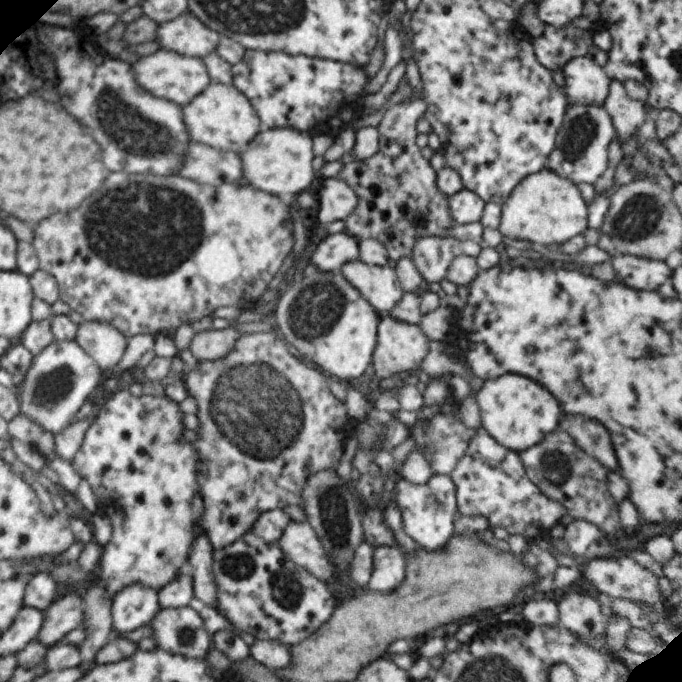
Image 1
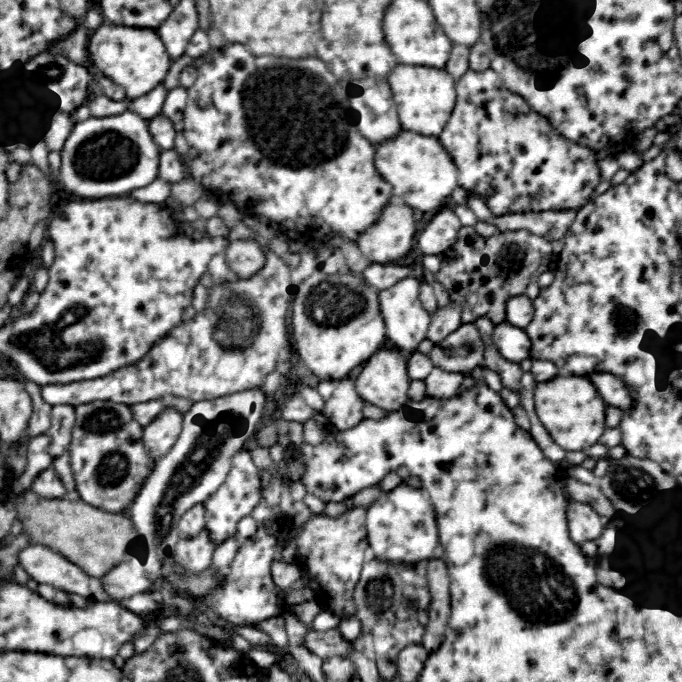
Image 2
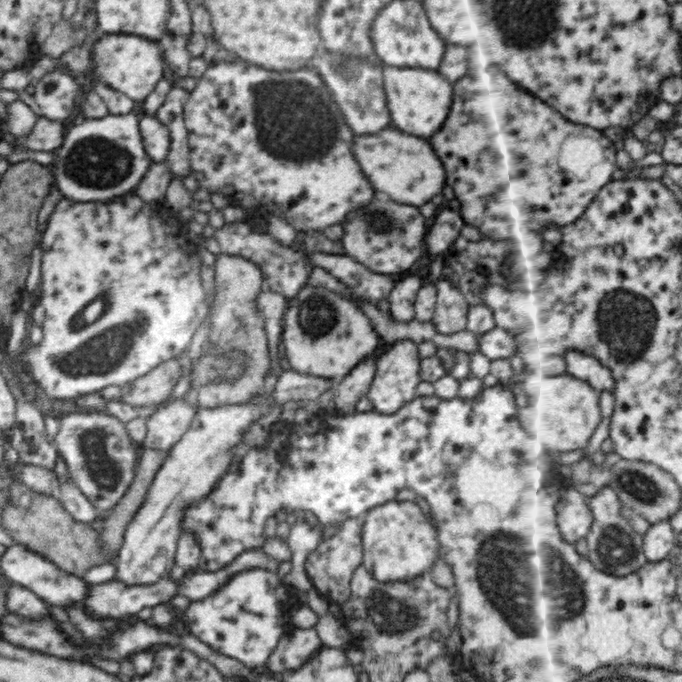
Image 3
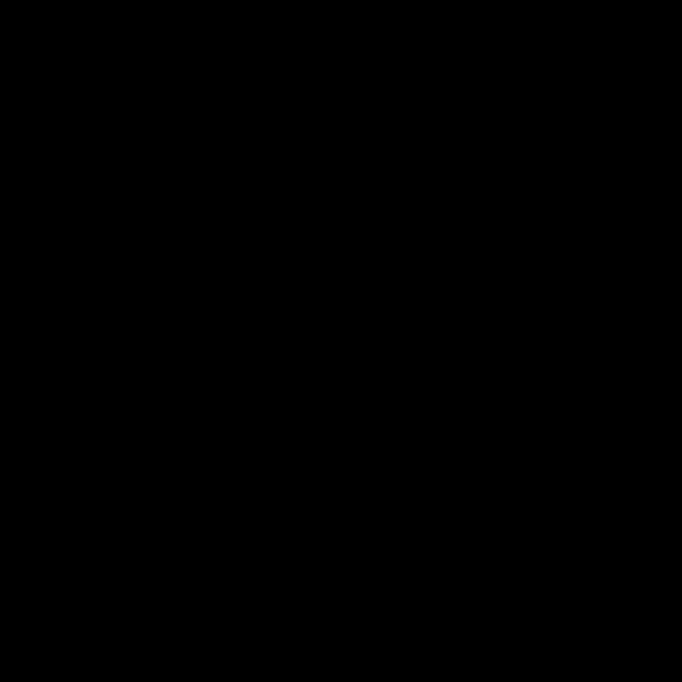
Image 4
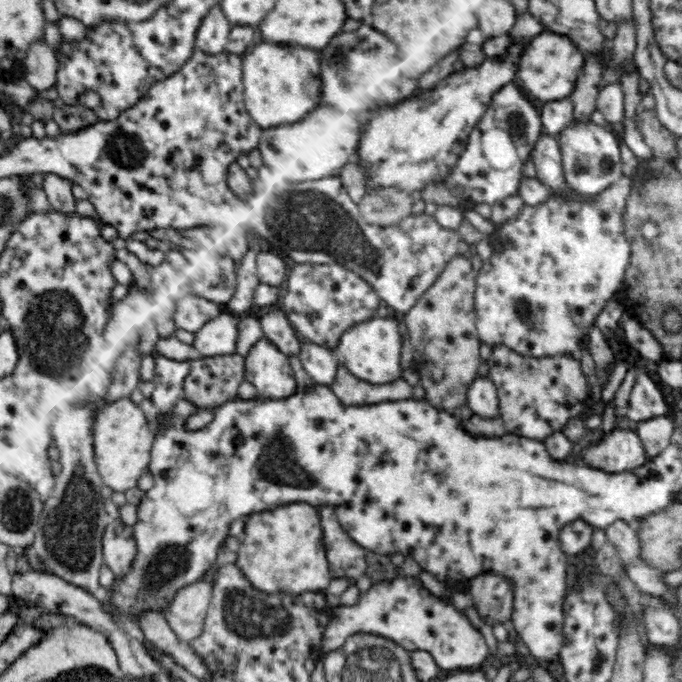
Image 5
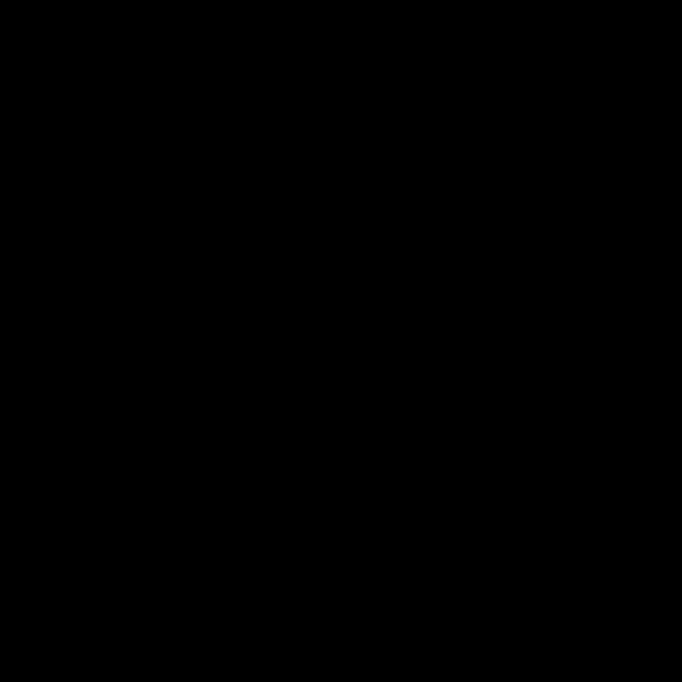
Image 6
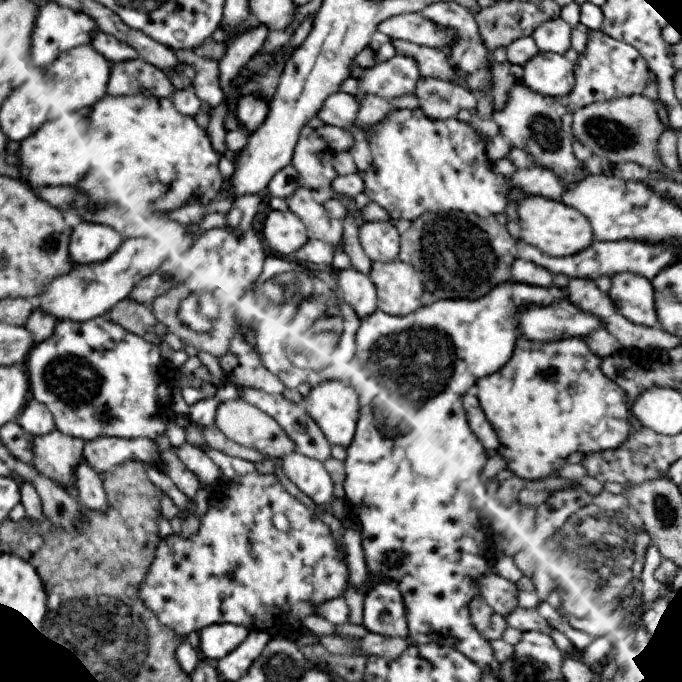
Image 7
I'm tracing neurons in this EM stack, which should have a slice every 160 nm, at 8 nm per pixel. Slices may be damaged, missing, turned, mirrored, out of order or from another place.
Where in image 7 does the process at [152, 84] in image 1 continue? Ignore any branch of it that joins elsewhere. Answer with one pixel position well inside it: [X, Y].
[60, 152]

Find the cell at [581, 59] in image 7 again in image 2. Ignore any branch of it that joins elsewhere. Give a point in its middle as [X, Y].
[628, 281]

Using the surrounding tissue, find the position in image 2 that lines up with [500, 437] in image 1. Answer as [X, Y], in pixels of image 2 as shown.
[375, 524]

